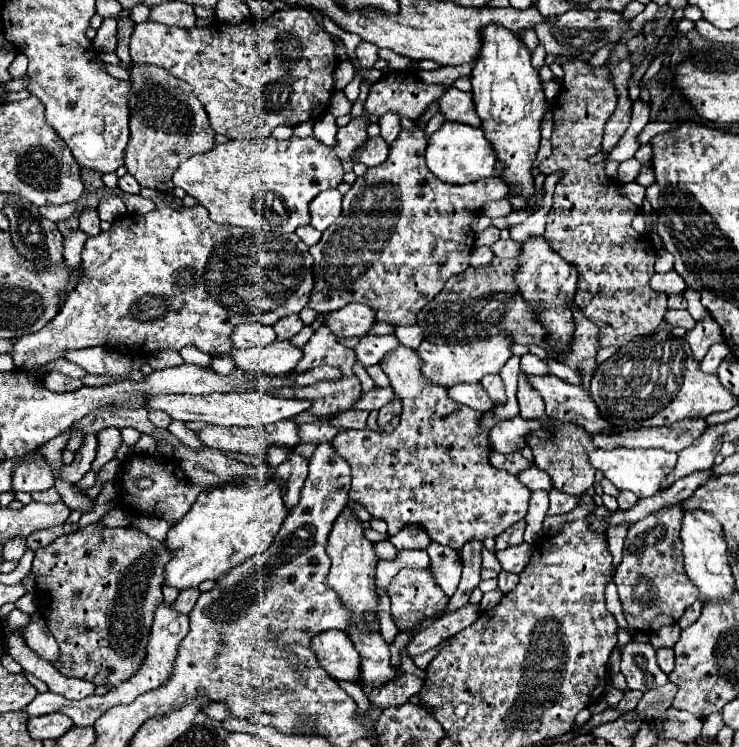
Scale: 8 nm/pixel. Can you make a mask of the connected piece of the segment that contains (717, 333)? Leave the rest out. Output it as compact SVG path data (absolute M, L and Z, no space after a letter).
M707 314L701 322L697 322L697 326L693 330L689 330L685 334L685 340L691 346L695 360L701 362L705 358L705 354L707 354L711 344L723 342L723 332L721 332L719 324L711 318L711 314Z

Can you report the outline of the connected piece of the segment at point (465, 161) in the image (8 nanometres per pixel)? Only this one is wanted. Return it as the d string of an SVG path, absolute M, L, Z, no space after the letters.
M445 122L427 144L427 166L429 170L447 184L467 184L481 178L489 178L495 174L495 152L491 144L485 140L481 128L473 128L459 122Z

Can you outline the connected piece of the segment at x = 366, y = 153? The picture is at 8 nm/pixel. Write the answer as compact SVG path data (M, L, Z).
M375 136L375 138L367 140L367 144L359 150L357 156L359 156L357 162L363 162L367 166L379 166L387 160L389 146L385 144L385 140L381 136Z

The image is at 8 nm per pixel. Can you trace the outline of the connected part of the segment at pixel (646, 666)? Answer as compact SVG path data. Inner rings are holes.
M629 642L621 650L621 674L625 676L629 690L649 692L669 682L669 676L655 660L655 648L643 642Z

